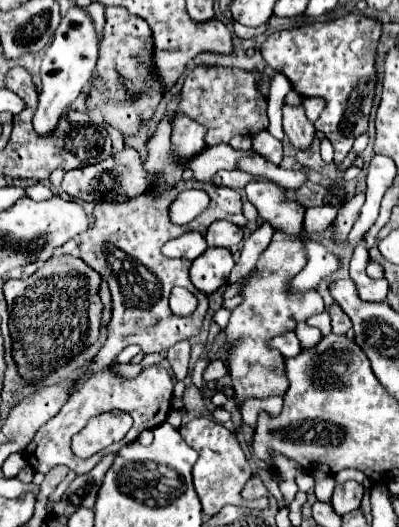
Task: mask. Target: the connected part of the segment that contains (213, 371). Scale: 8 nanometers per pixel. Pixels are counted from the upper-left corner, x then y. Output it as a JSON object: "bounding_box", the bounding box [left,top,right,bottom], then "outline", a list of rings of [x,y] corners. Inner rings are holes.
{"bounding_box":[203,358,228,382],"outline":[[[220,358],[213,360],[206,367],[204,371],[203,378],[206,382],[217,381],[224,378],[228,374],[228,368],[226,368],[226,362],[220,360]]]}

